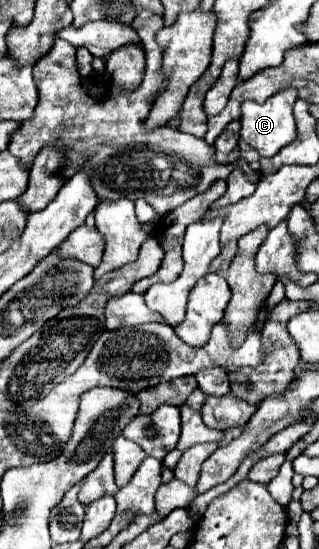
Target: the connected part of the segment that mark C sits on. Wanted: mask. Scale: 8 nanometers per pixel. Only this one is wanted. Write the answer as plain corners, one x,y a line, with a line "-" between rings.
285,89
273,97
269,97
265,103
255,103
251,99
243,101
241,105
241,139
259,151
261,157
273,157
277,155
285,145
289,145
295,139
295,121
293,121
293,103
297,99
295,89

